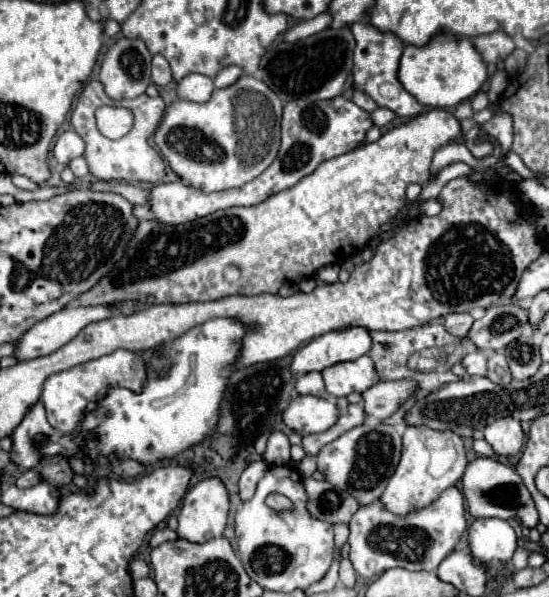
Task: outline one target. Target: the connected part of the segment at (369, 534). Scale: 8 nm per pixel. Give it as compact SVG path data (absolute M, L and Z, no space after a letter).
M457 487L443 491L429 507L413 515L399 517L383 509L379 501L363 505L351 519L351 563L361 577L375 577L387 569L403 567L409 571L435 571L439 563L455 549L461 533L467 529L465 501Z

